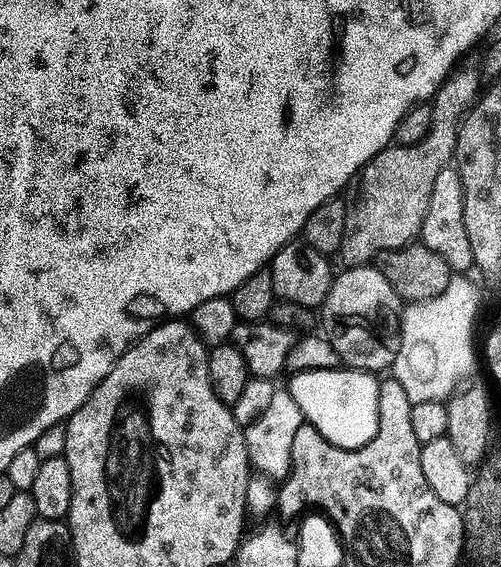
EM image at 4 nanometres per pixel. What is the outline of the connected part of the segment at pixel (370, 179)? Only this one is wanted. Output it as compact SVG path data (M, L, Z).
M468 56L452 71L436 94L433 107L432 133L417 145L399 144L383 150L368 162L358 178L360 195L351 203L345 239L342 240L339 257L344 257L344 266L366 266L375 263L381 254L401 250L413 245L421 237L424 217L433 196L438 176L456 157L462 109L475 106L482 93L481 59Z

